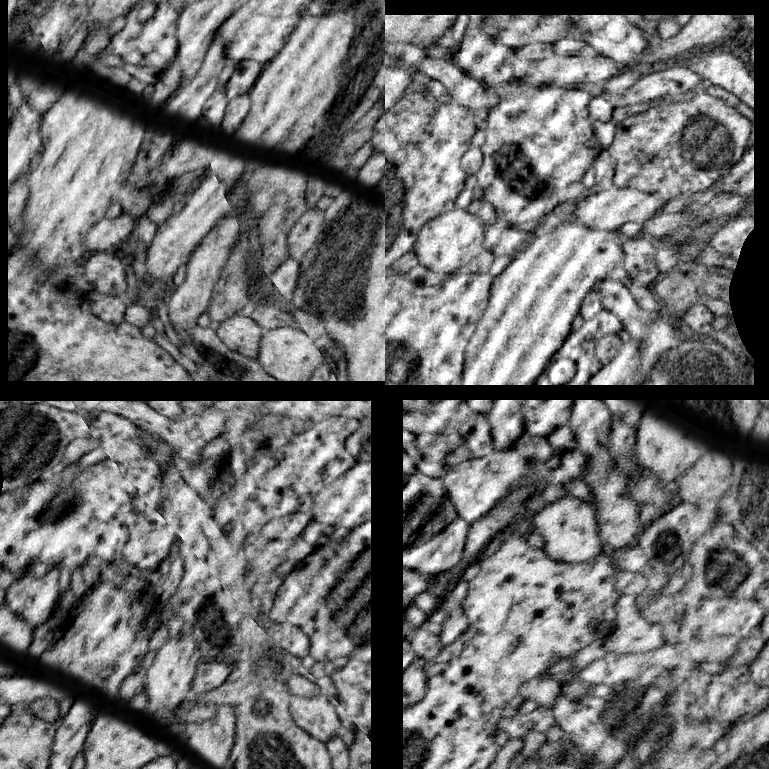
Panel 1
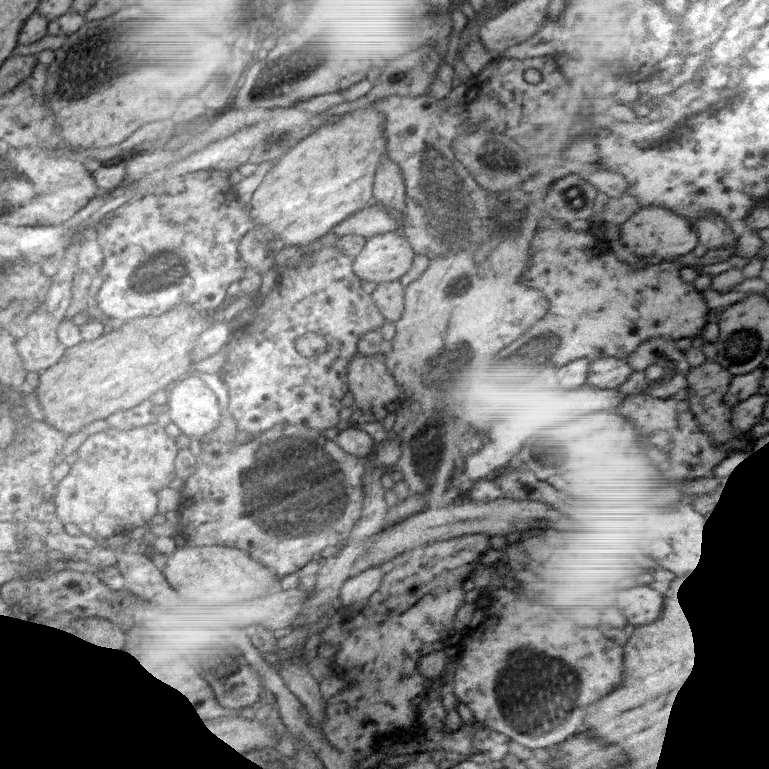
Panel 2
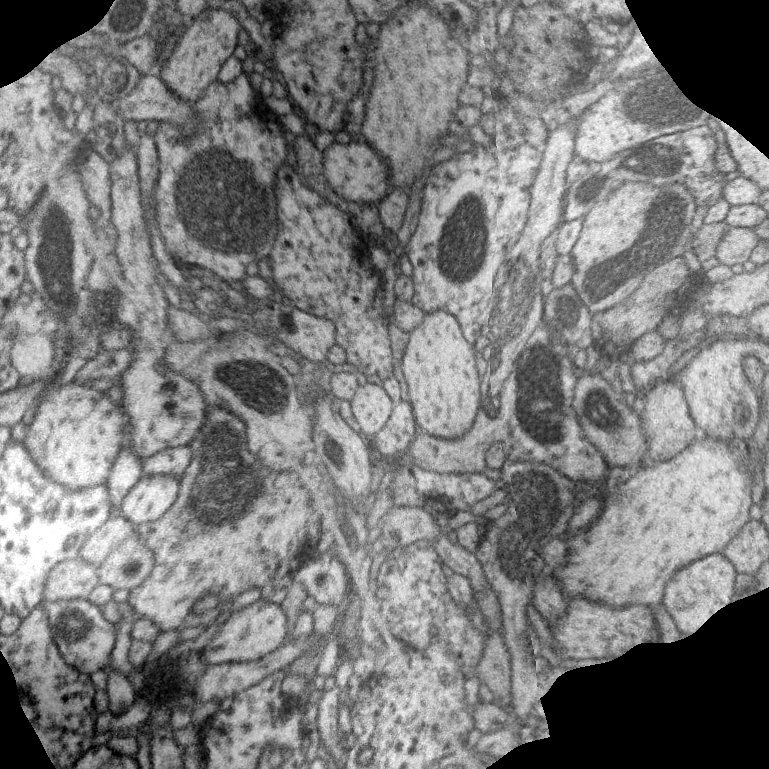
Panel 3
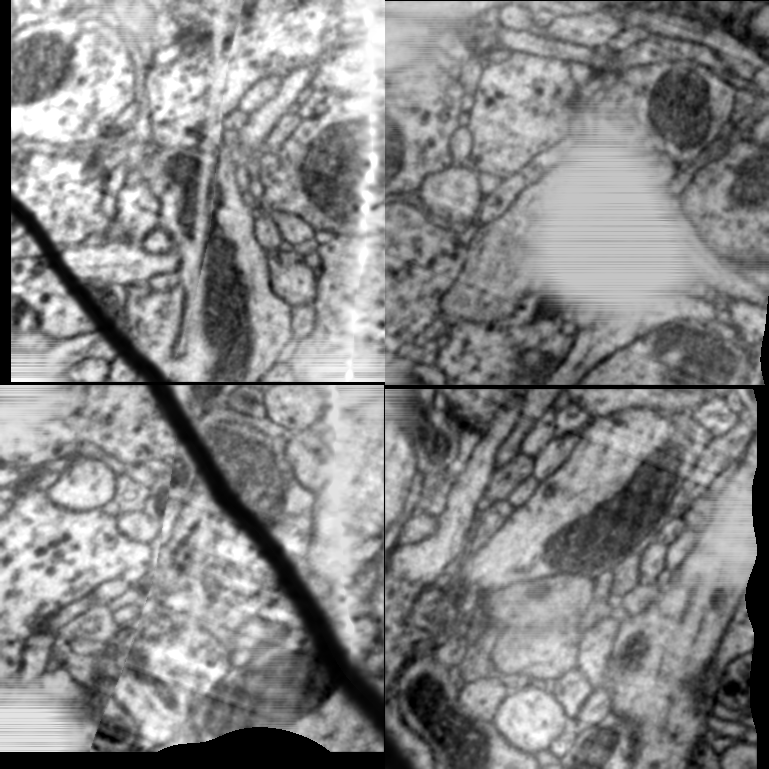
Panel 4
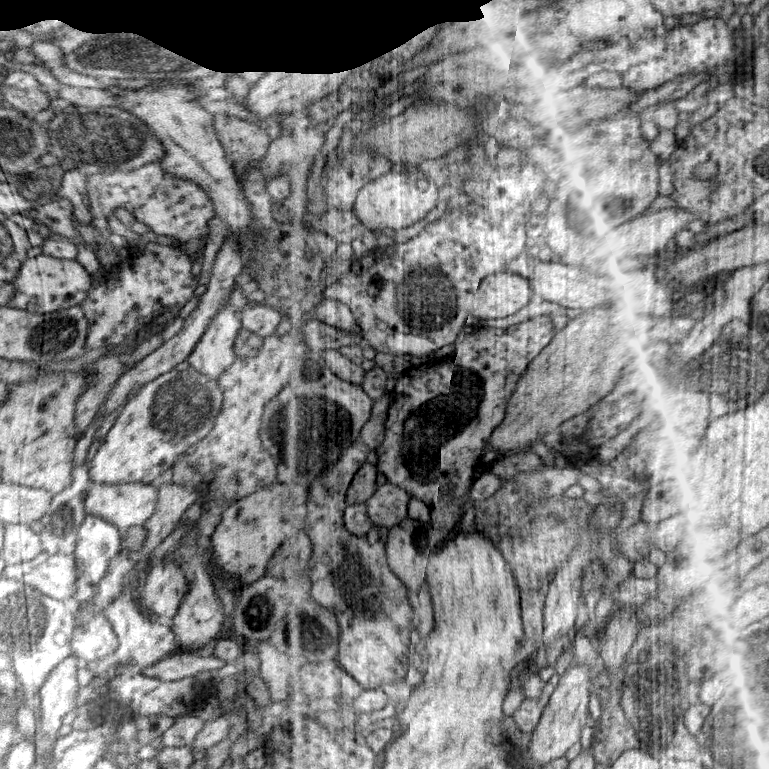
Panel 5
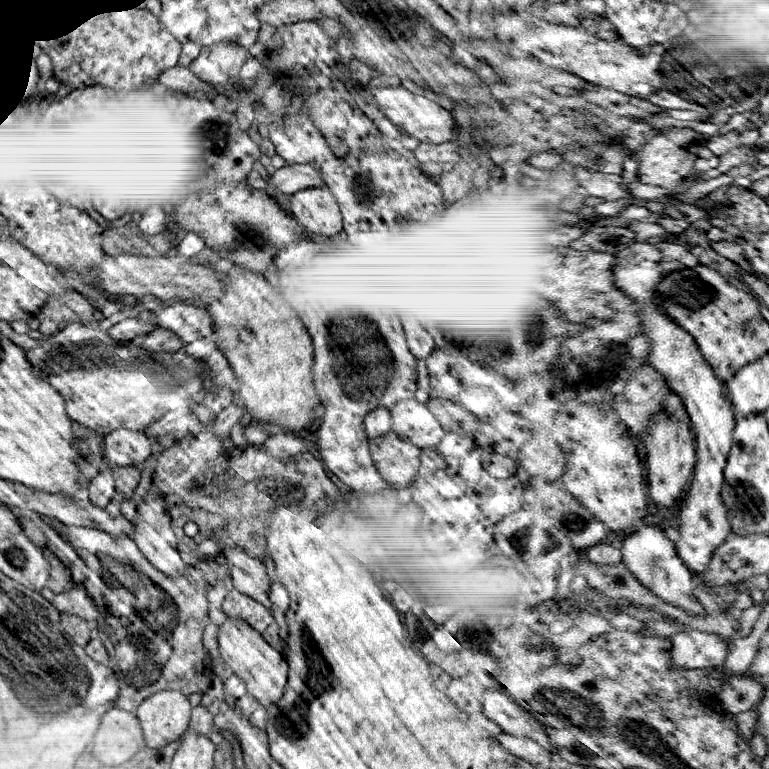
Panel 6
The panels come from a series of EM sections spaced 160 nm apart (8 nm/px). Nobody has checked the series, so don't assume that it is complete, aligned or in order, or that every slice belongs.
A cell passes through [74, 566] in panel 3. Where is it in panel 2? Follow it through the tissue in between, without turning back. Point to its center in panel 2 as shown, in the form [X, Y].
[708, 384]

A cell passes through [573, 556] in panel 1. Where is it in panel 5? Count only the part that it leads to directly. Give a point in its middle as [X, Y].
[164, 586]

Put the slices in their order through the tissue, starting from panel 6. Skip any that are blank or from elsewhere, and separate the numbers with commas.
6, 5, 1, 4, 2, 3

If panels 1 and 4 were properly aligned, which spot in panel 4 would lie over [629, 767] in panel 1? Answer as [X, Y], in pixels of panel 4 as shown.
[138, 668]

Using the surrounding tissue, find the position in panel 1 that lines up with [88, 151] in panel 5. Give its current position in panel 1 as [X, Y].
[88, 457]

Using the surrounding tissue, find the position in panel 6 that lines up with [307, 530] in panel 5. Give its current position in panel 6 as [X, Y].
[520, 449]

